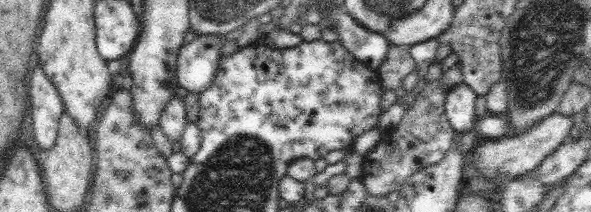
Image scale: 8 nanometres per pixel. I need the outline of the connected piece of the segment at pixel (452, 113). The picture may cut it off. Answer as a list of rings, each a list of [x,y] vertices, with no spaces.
[[[464,82],[448,90],[444,118],[448,119],[455,133],[466,133],[474,129],[478,118],[474,112],[476,97],[478,94]]]

